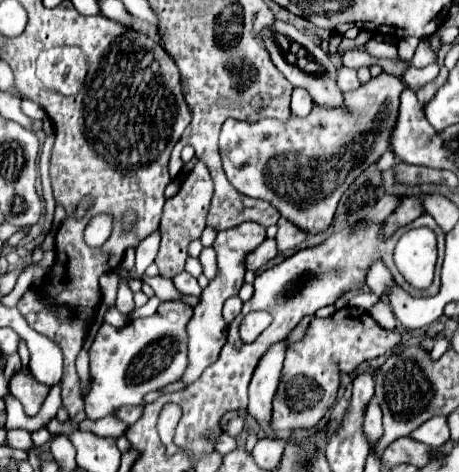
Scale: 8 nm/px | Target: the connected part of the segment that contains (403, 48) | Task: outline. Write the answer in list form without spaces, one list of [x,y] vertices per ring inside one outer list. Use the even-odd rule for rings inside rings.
[[[403,38],[403,40],[399,40],[397,50],[399,50],[399,54],[401,54],[403,60],[410,61],[413,52],[415,52],[415,38]]]

